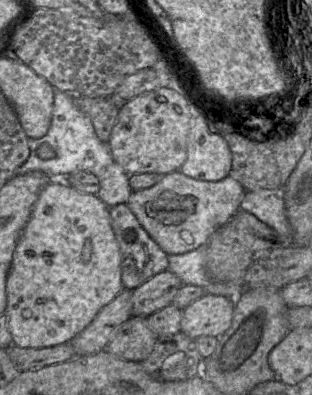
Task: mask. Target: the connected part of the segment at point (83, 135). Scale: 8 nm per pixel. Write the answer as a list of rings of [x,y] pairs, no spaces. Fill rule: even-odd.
[[[55,91],[52,120],[47,134],[41,138],[27,137],[30,149],[28,159],[16,170],[17,174],[41,171],[50,181],[65,180],[76,171],[88,171],[97,176],[100,189],[97,196],[109,207],[126,204],[132,189],[129,185],[129,174],[115,161],[108,144],[96,135],[91,118],[84,113],[71,93]],[[43,143],[48,143],[55,151],[55,157],[41,159],[37,150]]]

